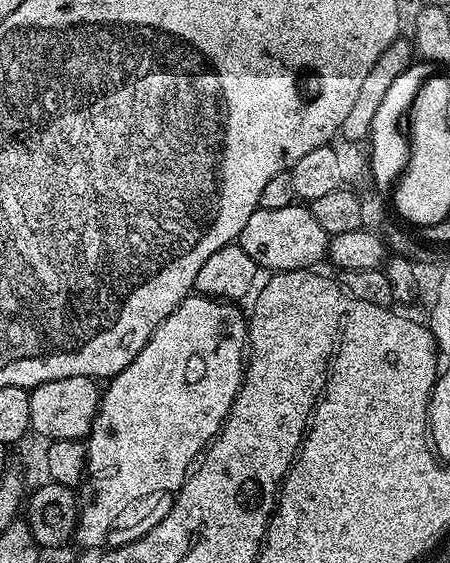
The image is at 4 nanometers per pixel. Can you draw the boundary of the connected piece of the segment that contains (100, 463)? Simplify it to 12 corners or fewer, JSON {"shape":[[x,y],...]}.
{"shape":[[190,294],[108,380],[76,542],[180,491],[229,416],[249,329]]}

